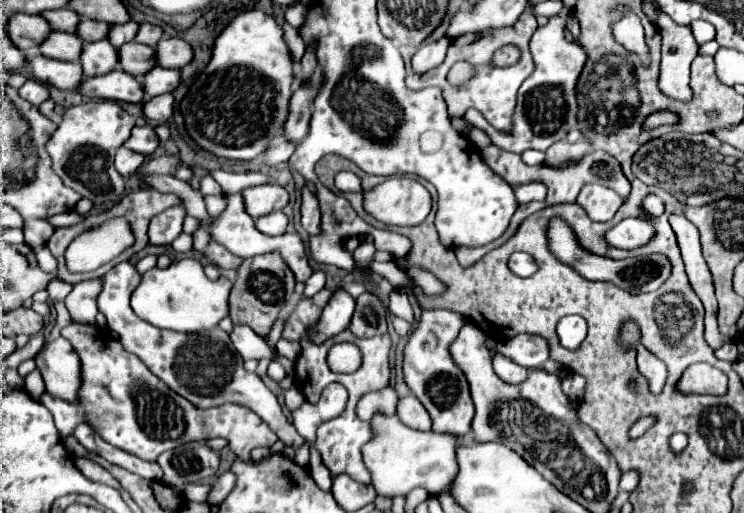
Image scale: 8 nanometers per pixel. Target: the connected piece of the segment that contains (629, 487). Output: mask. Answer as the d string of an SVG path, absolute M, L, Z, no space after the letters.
M628 471L628 473L624 473L622 475L622 479L620 479L620 489L624 489L624 491L634 491L636 489L636 485L638 485L638 473L636 471Z

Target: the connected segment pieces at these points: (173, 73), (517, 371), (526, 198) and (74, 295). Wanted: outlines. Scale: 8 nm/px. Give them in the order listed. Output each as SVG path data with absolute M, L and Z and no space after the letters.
M158 65L144 75L144 91L148 97L172 93L178 85L180 85L180 69L166 69Z
M488 339L488 347L490 347L492 353L492 366L496 375L498 375L502 381L506 381L506 383L512 385L524 383L526 377L528 377L528 369L496 353L496 345L497 341L494 339Z
M526 183L526 185L514 185L514 195L518 203L530 203L534 199L544 199L546 187L542 183Z
M100 279L82 281L82 283L74 285L74 289L66 297L66 307L68 307L70 315L72 315L72 321L94 323L94 317L98 313L96 297L98 297L100 285L102 285Z

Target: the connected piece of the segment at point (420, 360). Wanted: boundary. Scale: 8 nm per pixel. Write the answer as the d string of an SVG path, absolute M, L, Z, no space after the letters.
M422 309L422 317L418 327L408 339L404 349L404 381L412 389L412 393L422 401L426 411L432 417L432 429L436 433L450 433L464 437L472 431L474 403L470 397L470 387L460 371L460 367L452 361L450 345L454 343L460 327L468 322L468 318L450 309Z

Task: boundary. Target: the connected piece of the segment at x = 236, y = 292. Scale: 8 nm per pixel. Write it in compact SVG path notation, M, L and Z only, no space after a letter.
M266 253L250 257L242 263L238 269L238 279L232 285L230 291L230 317L232 323L246 323L250 325L258 335L266 337L272 329L272 323L280 315L282 305L286 305L286 299L294 293L294 273L284 263L284 259L278 253Z

